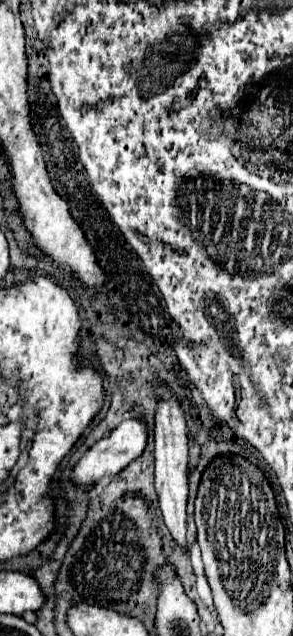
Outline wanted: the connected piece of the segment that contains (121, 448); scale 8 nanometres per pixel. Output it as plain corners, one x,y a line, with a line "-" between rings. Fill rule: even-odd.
125,419
115,431
111,431
109,437
103,437
101,441
97,441
81,457
81,461
73,469
75,483
79,483
79,485
95,485
101,479
119,473
121,469
125,469
133,459
137,459
143,453
145,445
147,445
147,425
145,425
145,421
143,419

